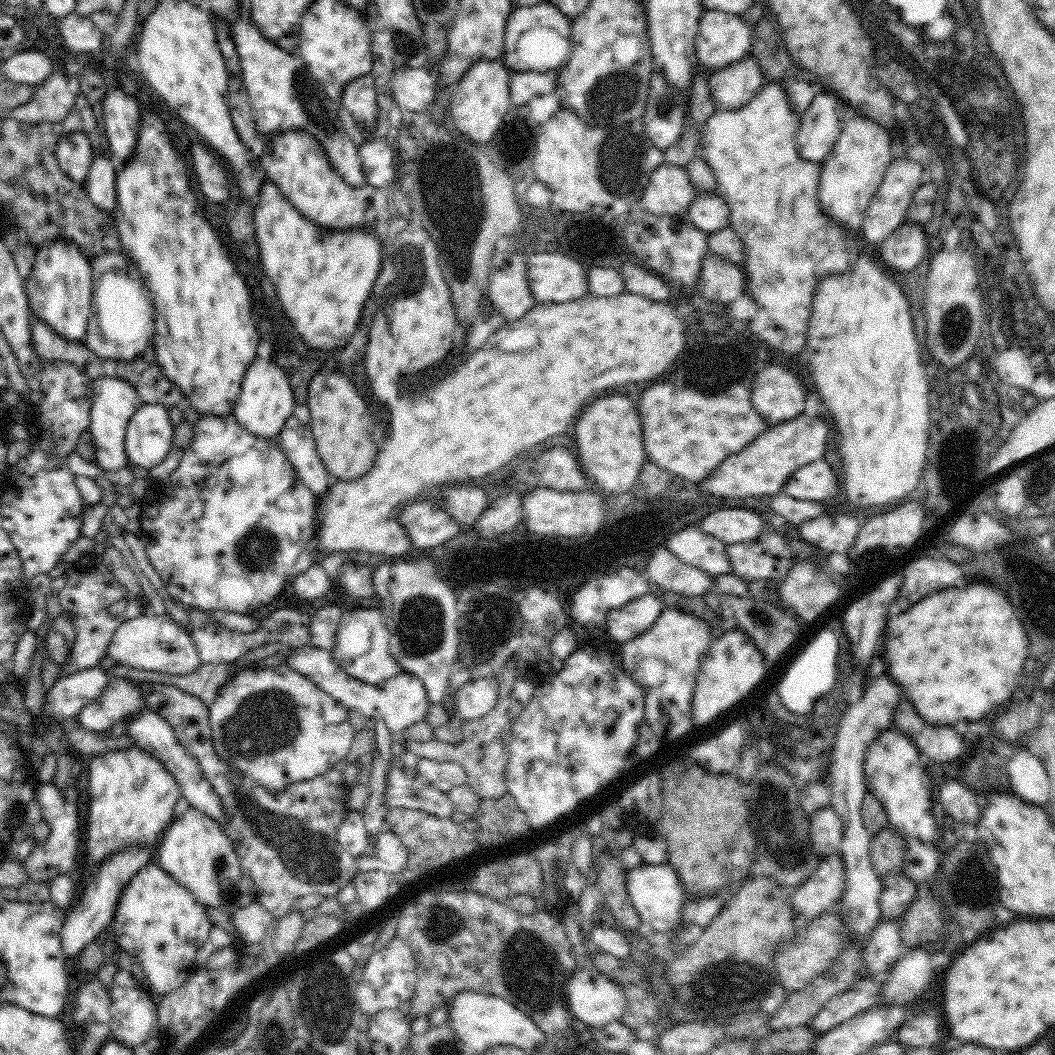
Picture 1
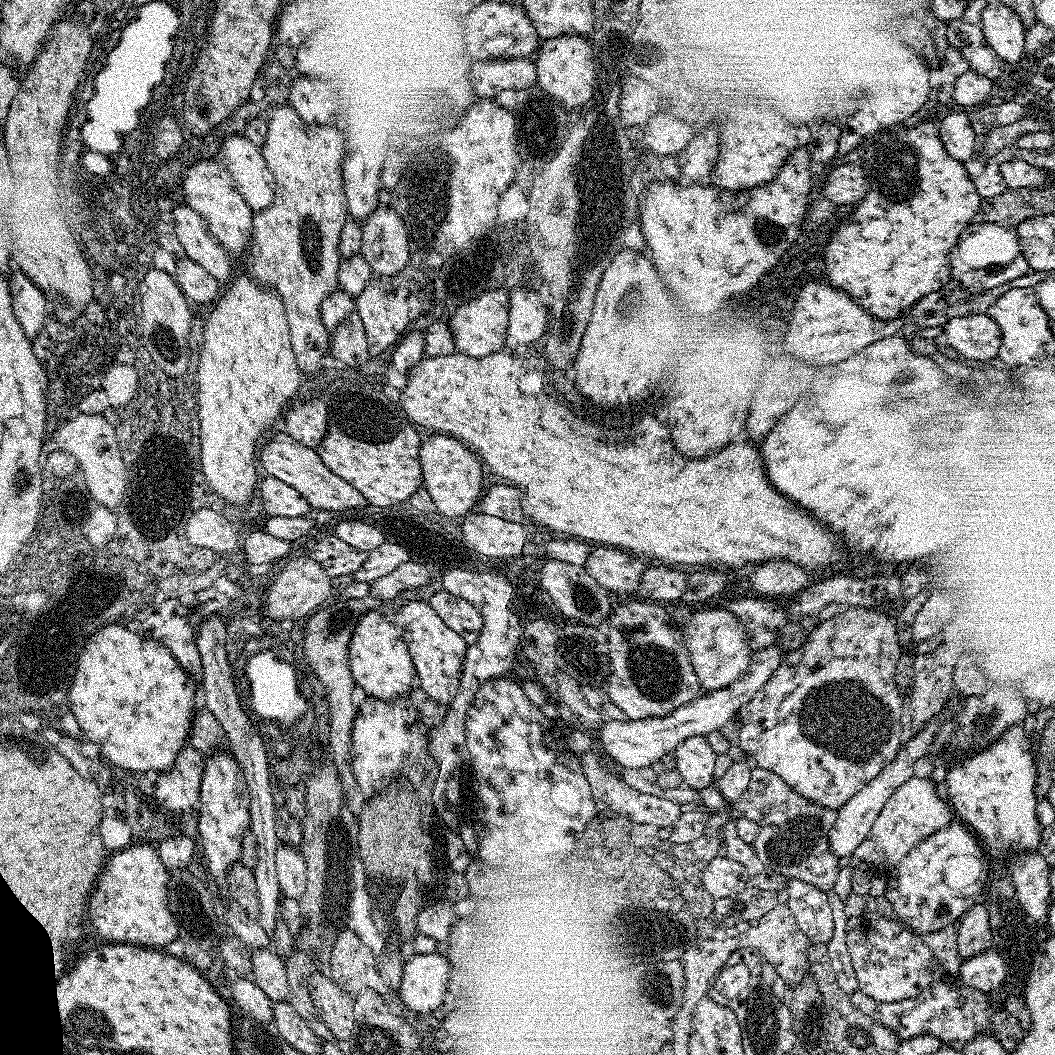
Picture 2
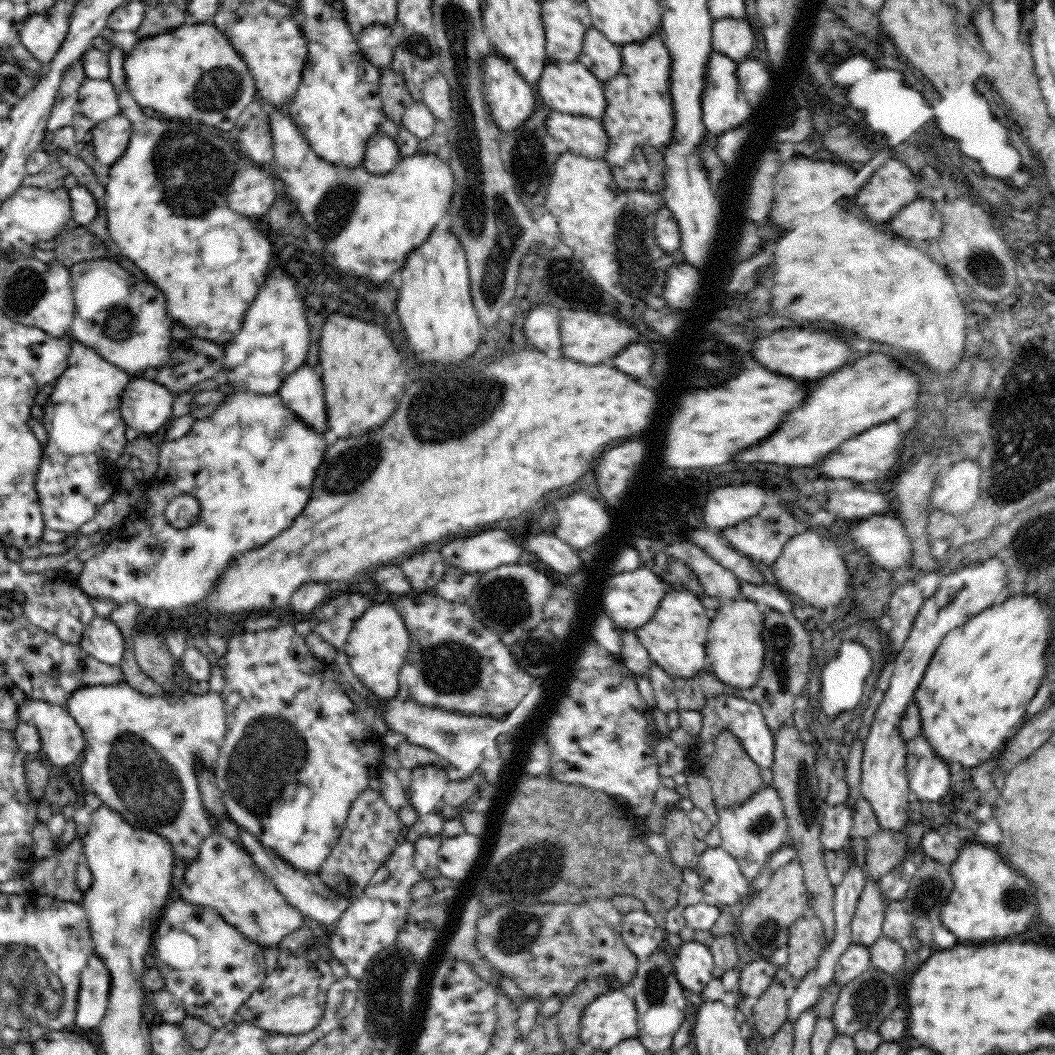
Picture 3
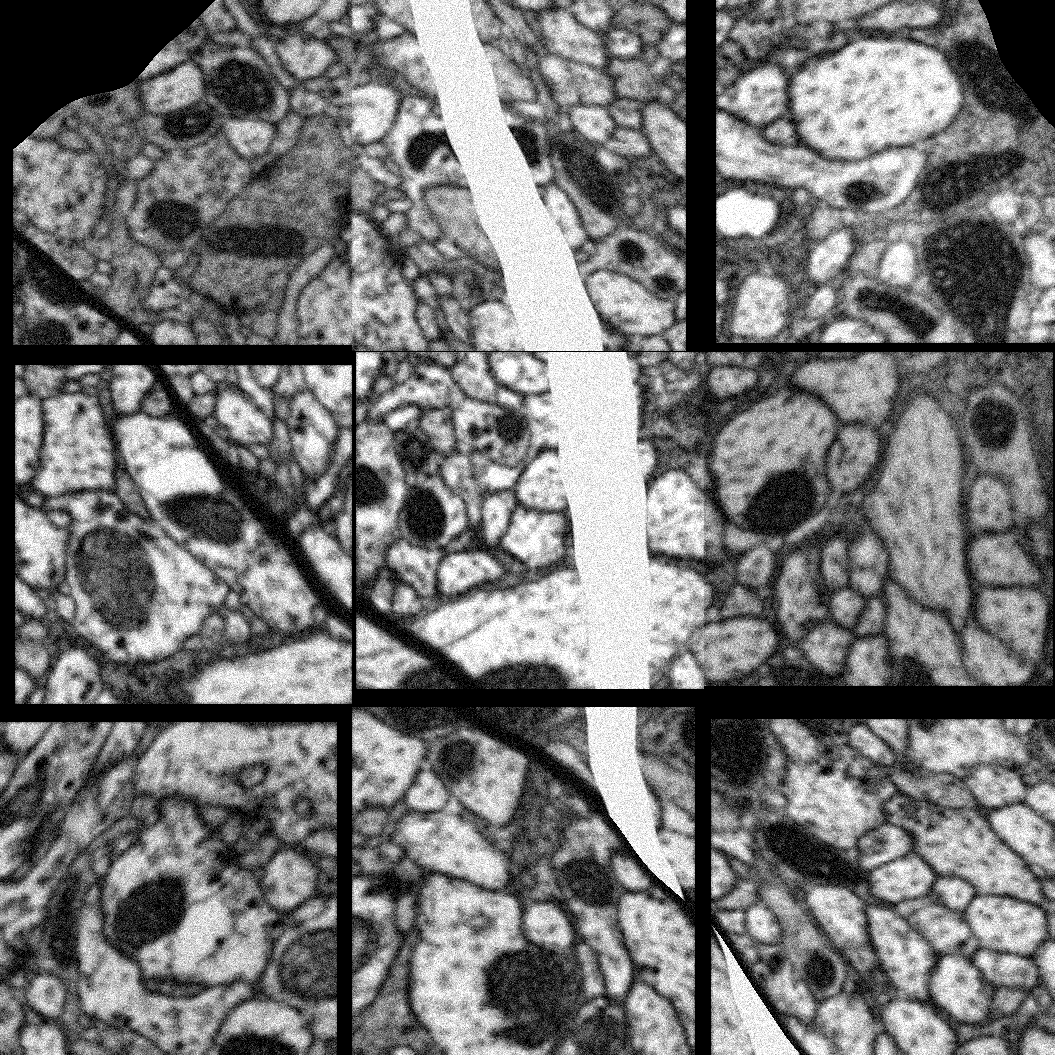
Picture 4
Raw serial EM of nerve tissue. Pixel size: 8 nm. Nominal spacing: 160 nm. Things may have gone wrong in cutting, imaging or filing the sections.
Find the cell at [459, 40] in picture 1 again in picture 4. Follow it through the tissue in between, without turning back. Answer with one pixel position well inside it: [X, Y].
[907, 956]

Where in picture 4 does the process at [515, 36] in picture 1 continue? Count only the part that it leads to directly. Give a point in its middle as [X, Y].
[907, 876]

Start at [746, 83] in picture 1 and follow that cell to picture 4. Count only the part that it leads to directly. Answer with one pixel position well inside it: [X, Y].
[996, 785]

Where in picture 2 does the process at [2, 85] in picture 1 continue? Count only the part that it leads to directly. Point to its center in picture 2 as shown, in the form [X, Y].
[1005, 135]

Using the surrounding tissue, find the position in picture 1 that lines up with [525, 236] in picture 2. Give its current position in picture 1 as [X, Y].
[522, 216]

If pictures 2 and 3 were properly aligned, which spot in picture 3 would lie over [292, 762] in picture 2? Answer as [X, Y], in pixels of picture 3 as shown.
[820, 756]

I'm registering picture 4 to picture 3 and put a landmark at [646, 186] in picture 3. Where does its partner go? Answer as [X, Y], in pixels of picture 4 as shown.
[892, 793]

